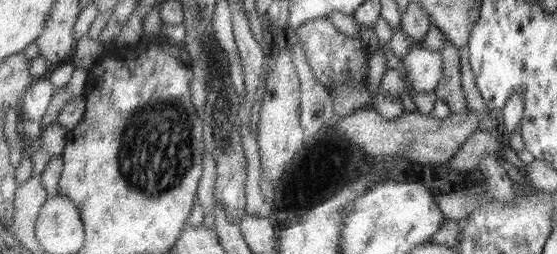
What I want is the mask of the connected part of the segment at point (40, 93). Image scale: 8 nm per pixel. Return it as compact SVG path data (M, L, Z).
M40 77L34 82L28 91L24 92L23 99L20 100L19 117L20 120L28 120L34 122L42 121L42 117L46 115L52 97L56 93L57 87L50 79Z

